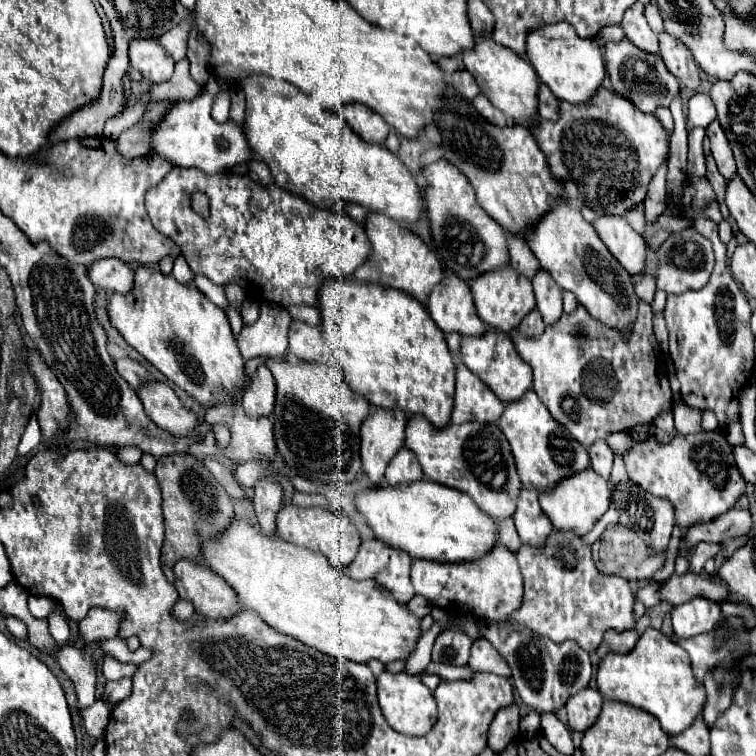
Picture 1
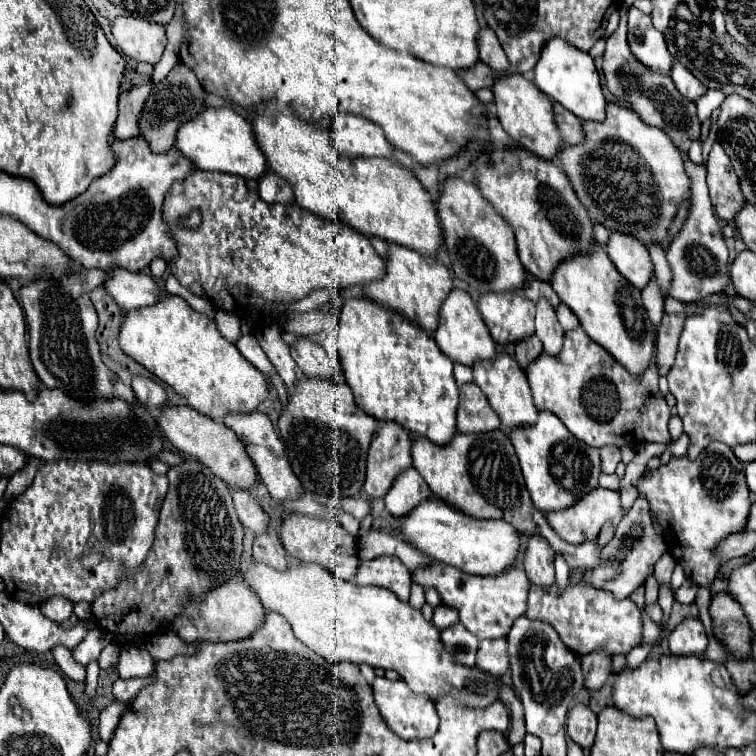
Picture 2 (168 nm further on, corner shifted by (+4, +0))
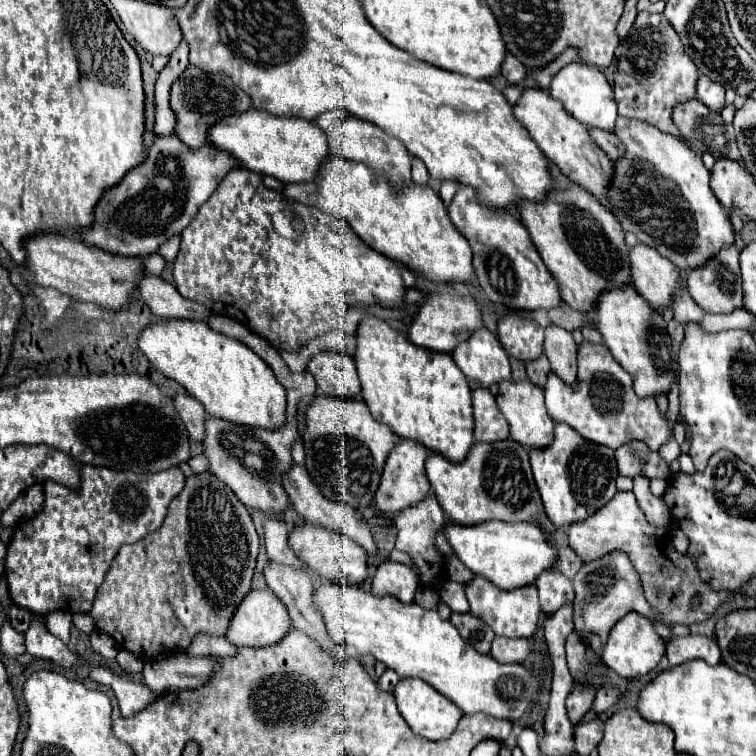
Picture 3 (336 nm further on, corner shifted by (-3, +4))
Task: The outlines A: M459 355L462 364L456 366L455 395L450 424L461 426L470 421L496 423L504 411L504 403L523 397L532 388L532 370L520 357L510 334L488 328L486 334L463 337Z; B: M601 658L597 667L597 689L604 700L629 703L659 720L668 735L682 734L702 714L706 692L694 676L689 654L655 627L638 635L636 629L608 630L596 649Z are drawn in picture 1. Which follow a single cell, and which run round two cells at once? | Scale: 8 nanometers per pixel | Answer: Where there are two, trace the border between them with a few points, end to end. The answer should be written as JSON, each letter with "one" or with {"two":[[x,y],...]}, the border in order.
{"A":{"two":[[462,364],[465,364],[478,376],[503,404]]},"B":{"two":[[640,635],[630,650],[624,653],[610,651],[602,658]]}}

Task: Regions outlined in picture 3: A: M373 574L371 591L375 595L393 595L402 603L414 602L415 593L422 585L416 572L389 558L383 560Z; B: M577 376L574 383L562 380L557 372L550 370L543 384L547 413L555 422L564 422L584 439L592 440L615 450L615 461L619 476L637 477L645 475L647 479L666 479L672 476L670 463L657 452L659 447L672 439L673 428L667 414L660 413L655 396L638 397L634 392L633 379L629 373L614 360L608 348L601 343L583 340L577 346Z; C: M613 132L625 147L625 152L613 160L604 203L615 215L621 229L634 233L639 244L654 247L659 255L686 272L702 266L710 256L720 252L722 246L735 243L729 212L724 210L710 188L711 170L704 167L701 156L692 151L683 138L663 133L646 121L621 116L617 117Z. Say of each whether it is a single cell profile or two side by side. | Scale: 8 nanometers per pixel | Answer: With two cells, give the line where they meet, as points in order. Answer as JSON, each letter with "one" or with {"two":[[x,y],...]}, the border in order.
{"A":"one","B":{"two":[[615,450],[625,442],[638,439],[656,451]]},"C":"one"}

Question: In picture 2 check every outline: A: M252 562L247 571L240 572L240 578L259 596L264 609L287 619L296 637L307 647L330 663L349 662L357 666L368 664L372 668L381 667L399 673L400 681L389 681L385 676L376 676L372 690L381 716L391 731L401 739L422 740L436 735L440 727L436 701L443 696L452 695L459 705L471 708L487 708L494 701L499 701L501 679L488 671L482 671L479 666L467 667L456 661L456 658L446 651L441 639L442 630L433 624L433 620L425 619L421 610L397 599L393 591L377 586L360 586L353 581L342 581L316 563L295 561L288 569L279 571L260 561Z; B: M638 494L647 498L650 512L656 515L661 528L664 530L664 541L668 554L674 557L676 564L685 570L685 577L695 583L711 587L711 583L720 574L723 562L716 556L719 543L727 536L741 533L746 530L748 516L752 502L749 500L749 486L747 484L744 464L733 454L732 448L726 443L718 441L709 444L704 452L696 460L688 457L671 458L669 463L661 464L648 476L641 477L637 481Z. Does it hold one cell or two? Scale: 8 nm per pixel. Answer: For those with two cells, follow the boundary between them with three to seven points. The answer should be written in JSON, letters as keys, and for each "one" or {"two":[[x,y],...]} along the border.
{"A":{"two":[[401,680],[412,690],[426,694],[435,702]]},"B":"one"}

